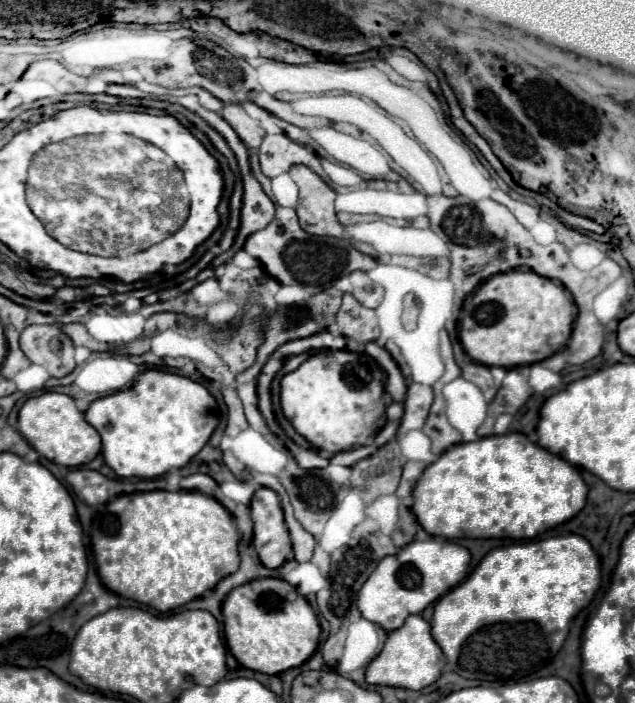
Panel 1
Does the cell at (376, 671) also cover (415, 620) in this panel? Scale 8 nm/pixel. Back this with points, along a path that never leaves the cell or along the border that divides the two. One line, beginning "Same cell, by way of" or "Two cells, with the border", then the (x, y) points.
Same cell, by way of (399, 644)

